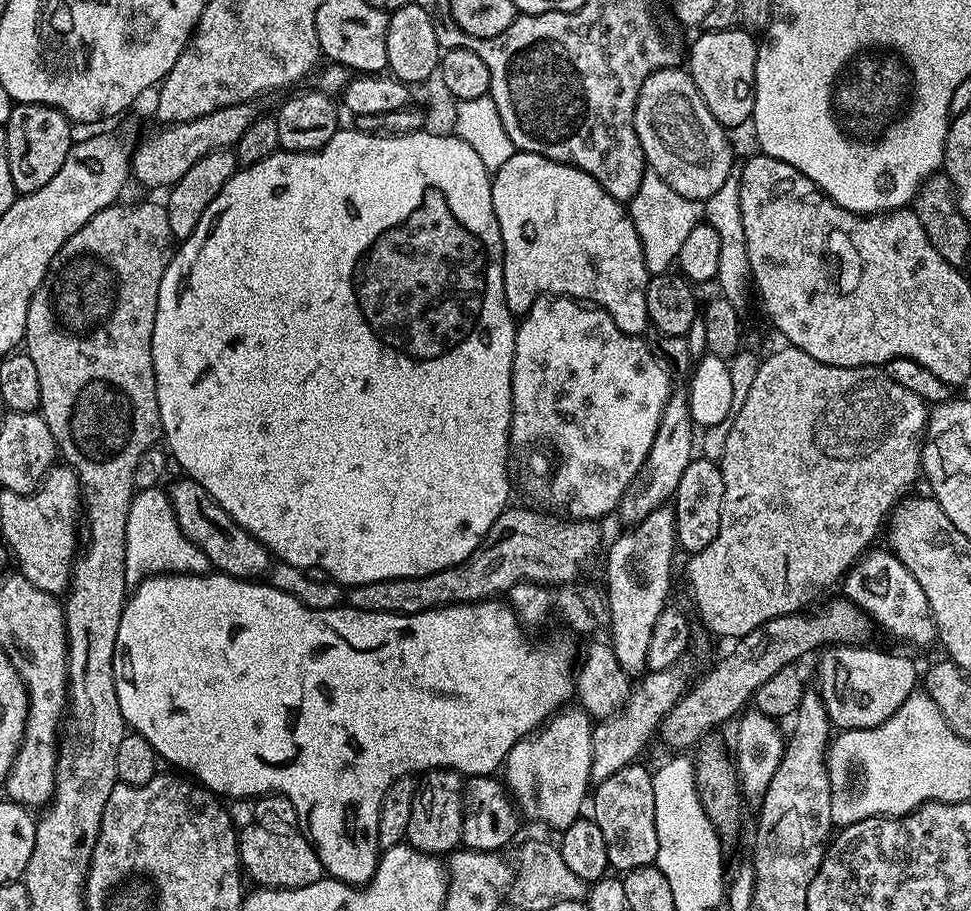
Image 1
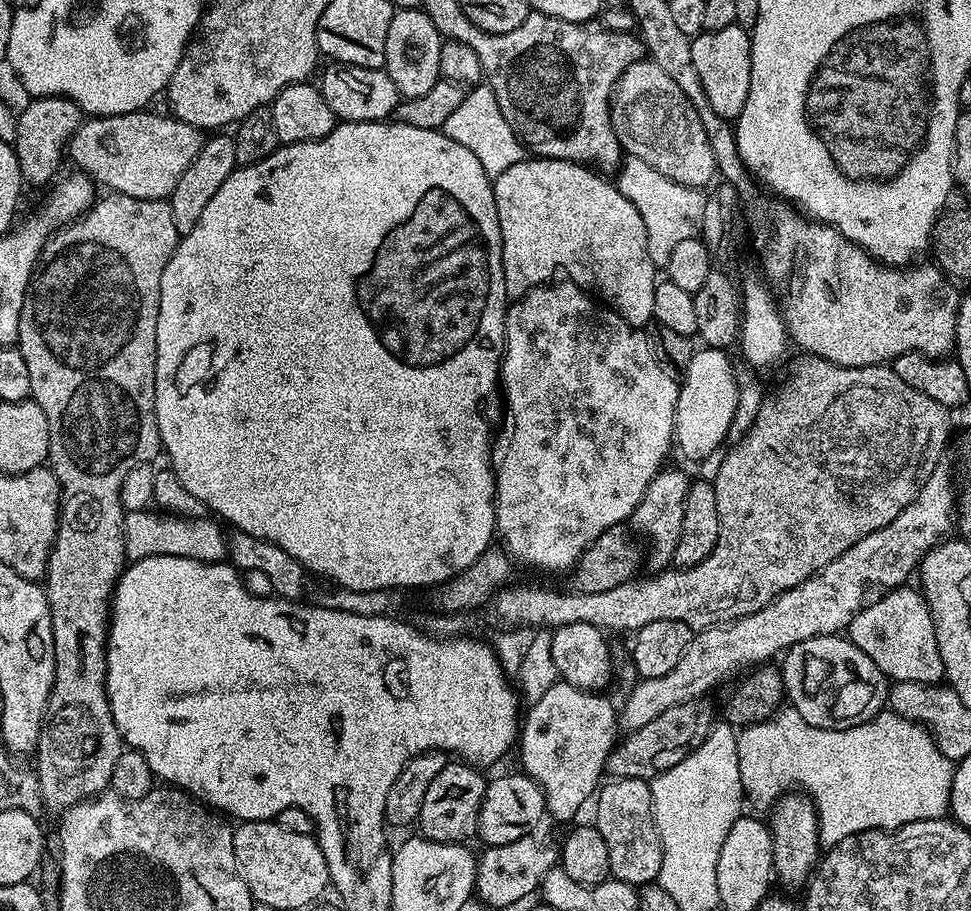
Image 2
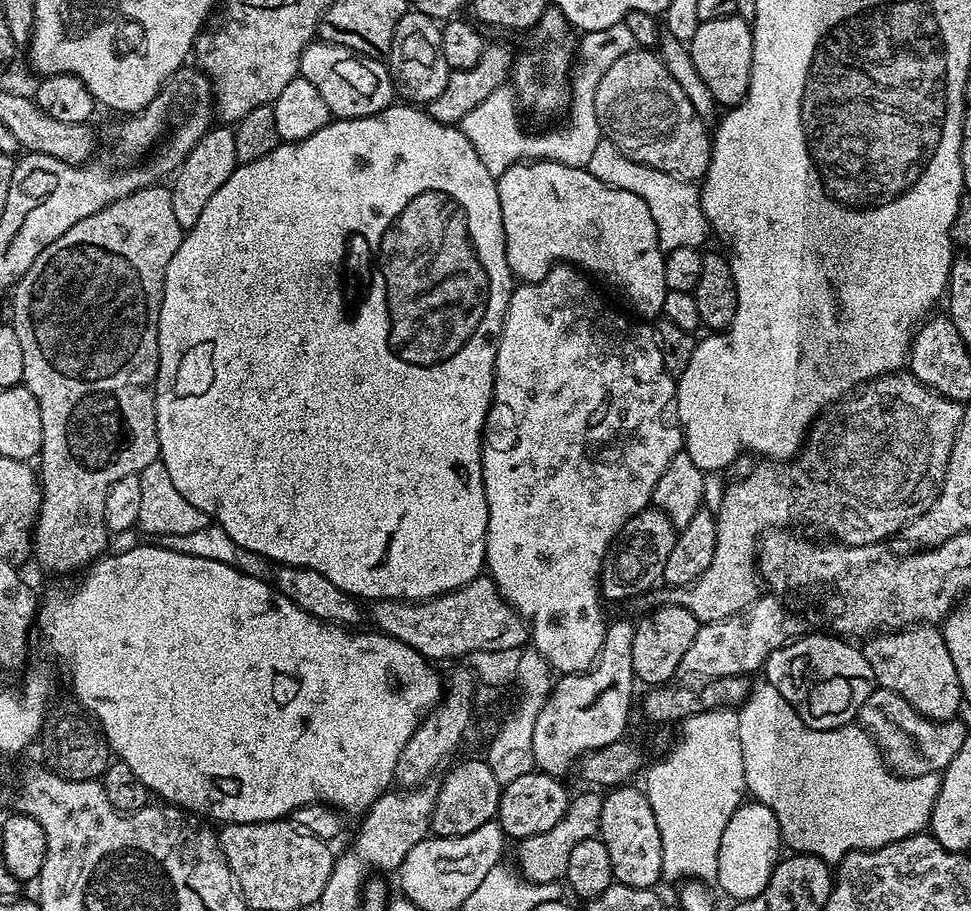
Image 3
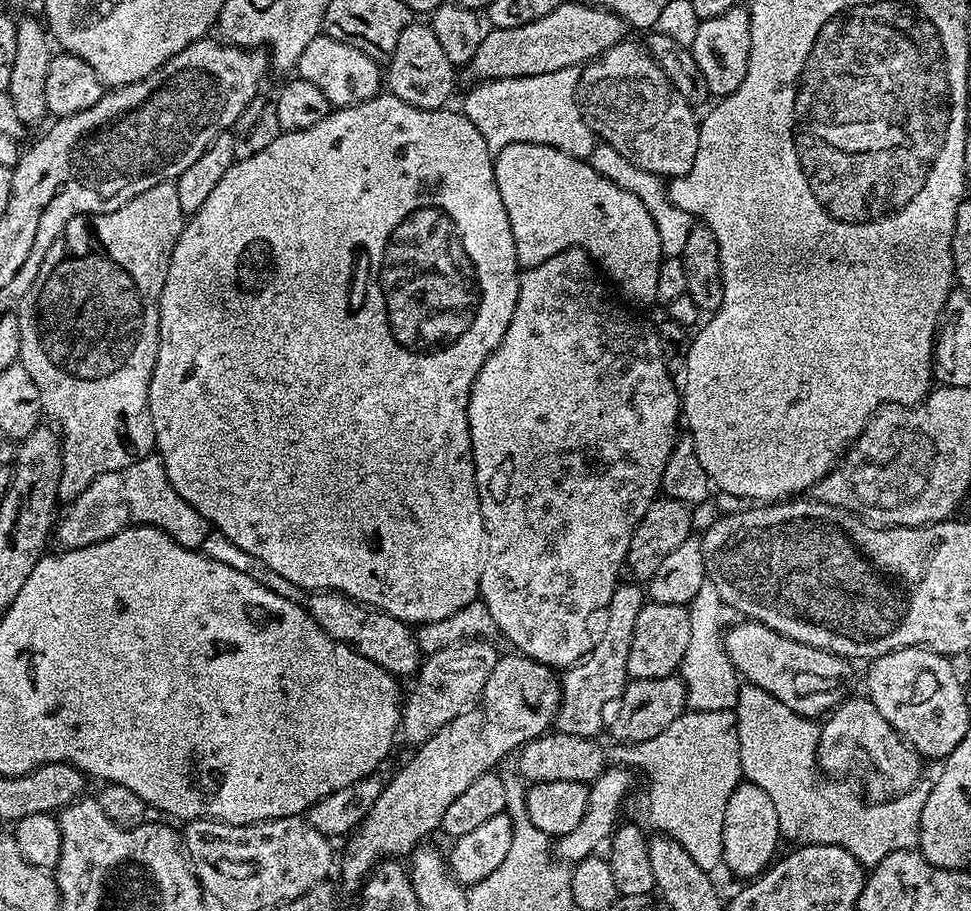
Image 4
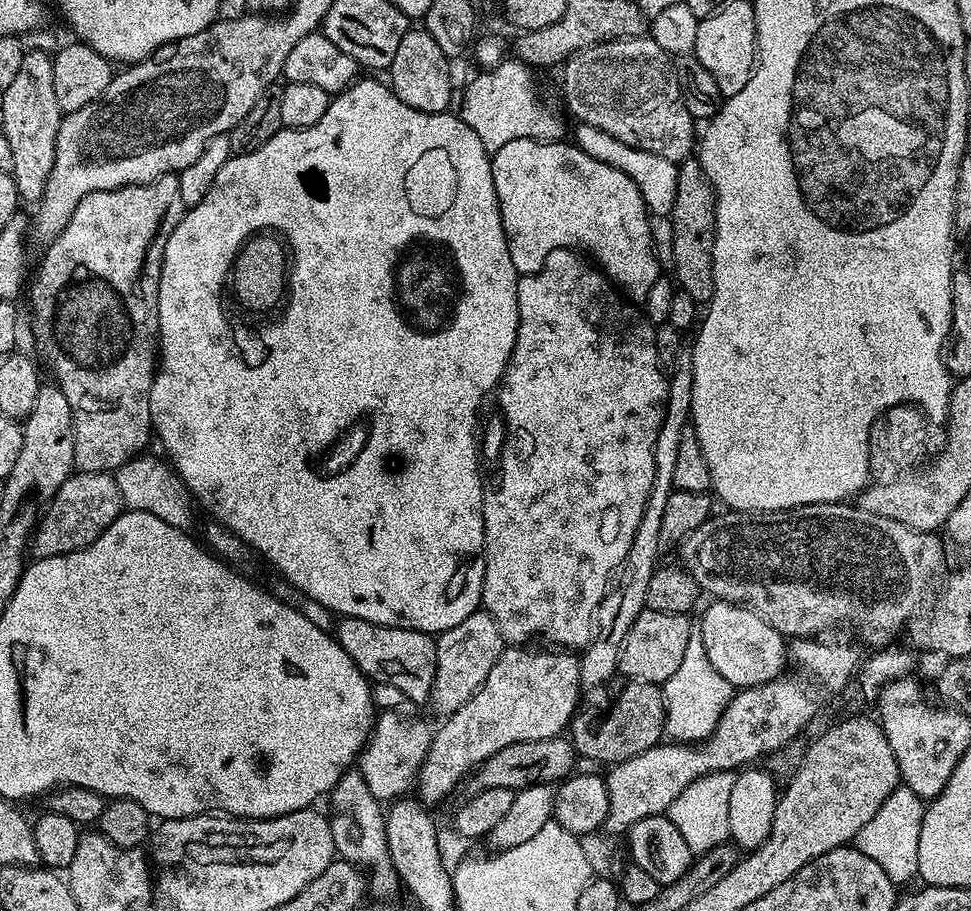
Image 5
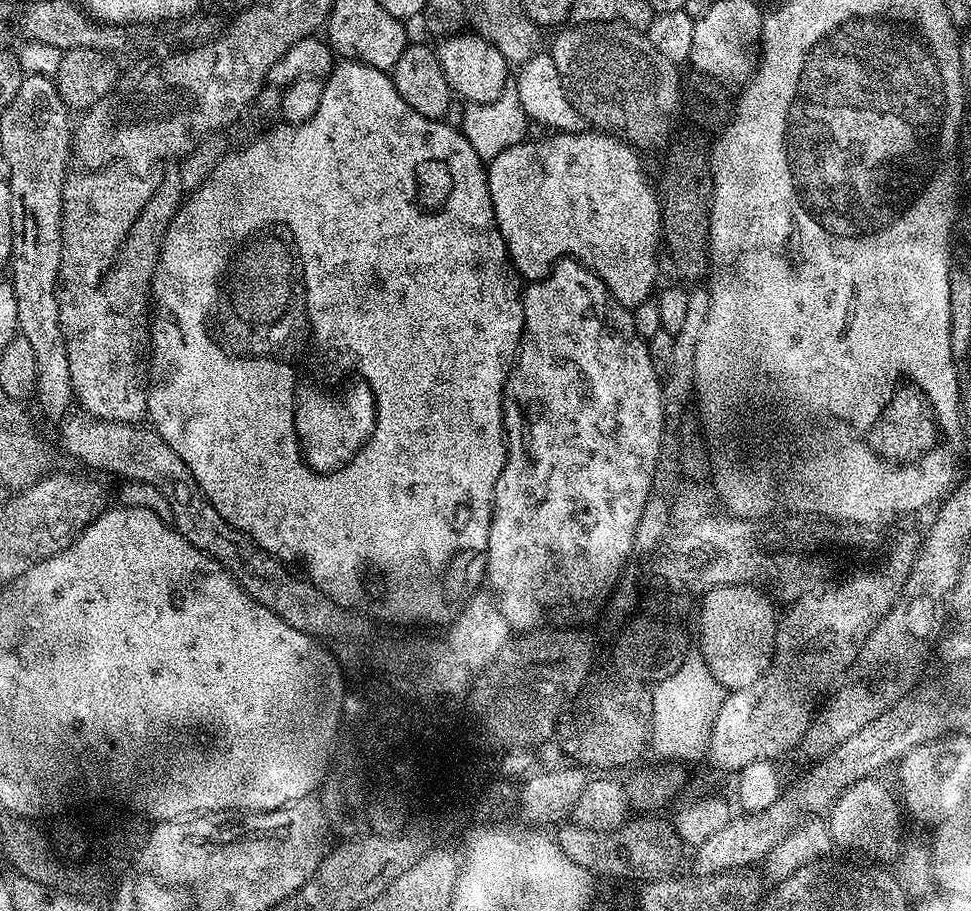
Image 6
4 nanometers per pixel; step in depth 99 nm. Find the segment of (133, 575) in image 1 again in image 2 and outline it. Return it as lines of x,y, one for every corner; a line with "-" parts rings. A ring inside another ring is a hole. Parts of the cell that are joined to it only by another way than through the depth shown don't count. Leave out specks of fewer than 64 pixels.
163,510
129,512
124,518
125,557
129,561
143,556
189,556
195,560
223,561
228,552
226,532
215,519
210,519
171,515

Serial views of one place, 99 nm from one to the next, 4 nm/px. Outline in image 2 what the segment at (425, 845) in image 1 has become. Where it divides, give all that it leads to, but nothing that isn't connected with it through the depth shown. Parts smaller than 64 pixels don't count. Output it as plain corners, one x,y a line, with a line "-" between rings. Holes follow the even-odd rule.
450,762
426,790
418,821
419,835
426,840
443,844
464,844
477,835
478,814
482,810
482,798
488,789
488,780
479,767
463,762

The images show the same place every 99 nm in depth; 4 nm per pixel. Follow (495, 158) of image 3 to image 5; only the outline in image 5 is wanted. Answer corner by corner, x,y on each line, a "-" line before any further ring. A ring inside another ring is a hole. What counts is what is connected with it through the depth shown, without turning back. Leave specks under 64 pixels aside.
506,58
495,67
481,71
462,96
459,115
478,134
489,154
520,137
545,142
556,142
563,137
561,120
540,104
529,72
528,66
520,60

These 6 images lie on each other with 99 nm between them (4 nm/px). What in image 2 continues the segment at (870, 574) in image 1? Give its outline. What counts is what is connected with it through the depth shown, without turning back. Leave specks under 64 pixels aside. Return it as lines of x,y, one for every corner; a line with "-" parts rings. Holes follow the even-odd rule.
910,587
893,588
873,604
865,604
848,624
846,636
862,654
871,658
889,681
940,684
944,680
944,663
938,654
932,612
923,595

